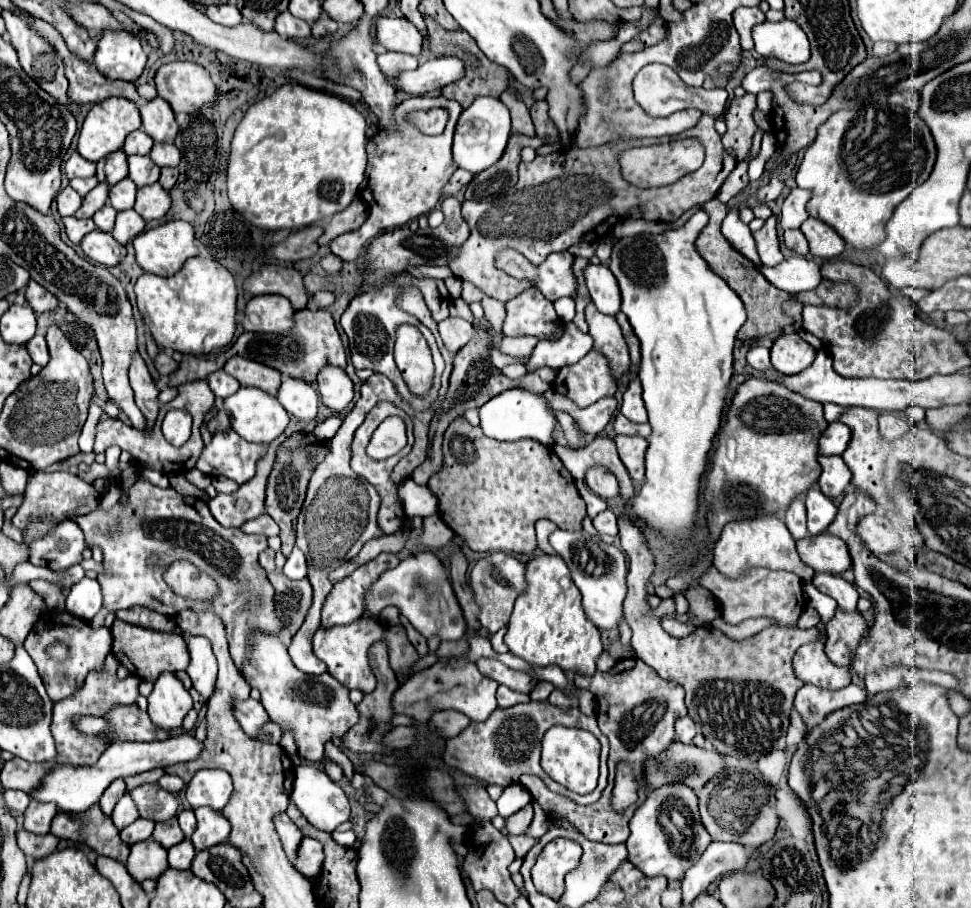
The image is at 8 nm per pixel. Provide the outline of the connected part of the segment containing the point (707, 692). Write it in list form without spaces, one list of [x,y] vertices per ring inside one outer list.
[[[628,515],[618,517],[618,527],[620,545],[630,557],[624,617],[632,629],[632,647],[638,659],[650,665],[662,679],[684,687],[688,715],[718,753],[758,761],[774,747],[784,749],[784,735],[790,725],[794,695],[804,685],[792,671],[792,657],[802,643],[820,639],[822,631],[816,627],[788,629],[772,625],[750,639],[732,641],[712,625],[702,625],[684,639],[670,637],[662,629],[660,619],[650,615],[648,585],[654,575],[654,555],[646,545],[646,537]]]

